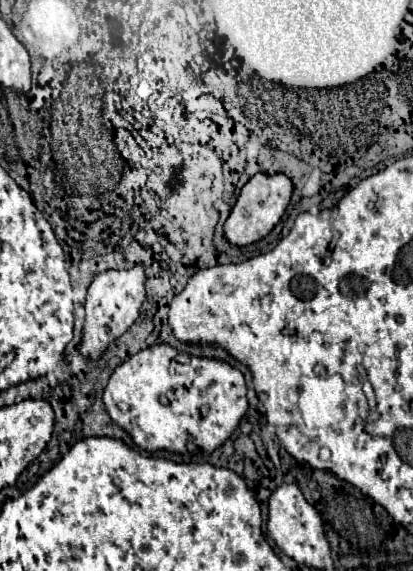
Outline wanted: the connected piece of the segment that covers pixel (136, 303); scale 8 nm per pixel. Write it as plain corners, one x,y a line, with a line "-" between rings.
136,264
130,270
106,270
98,274
86,294
86,320
82,330
80,356
86,360
100,360
106,348
120,338
139,317
140,308
146,299
144,266

